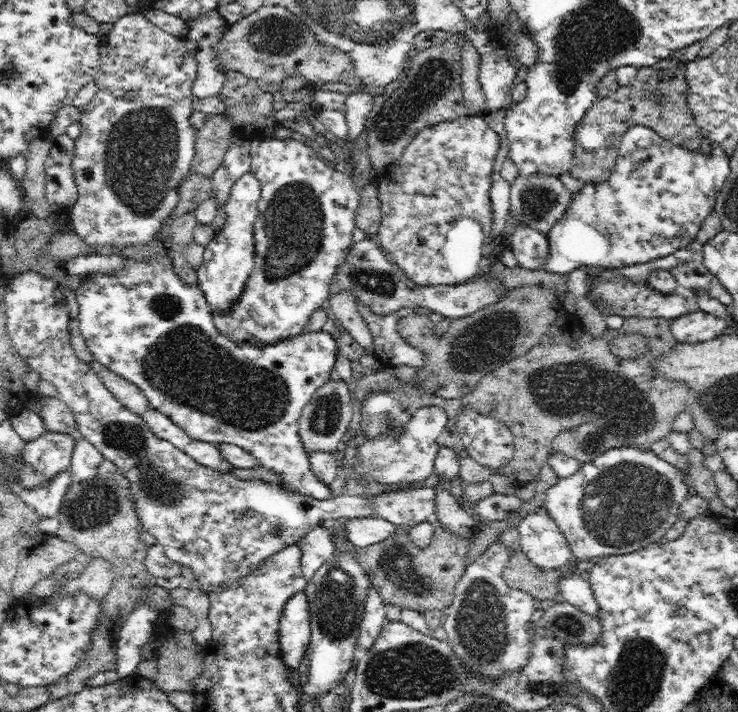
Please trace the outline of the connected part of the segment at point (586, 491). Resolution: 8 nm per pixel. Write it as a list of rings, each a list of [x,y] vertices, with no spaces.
[[[622,446],[606,450],[592,462],[586,462],[568,478],[559,479],[547,488],[543,507],[564,533],[572,558],[584,561],[634,552],[649,544],[661,542],[666,531],[679,519],[680,505],[692,489],[686,472],[662,460],[651,449]]]

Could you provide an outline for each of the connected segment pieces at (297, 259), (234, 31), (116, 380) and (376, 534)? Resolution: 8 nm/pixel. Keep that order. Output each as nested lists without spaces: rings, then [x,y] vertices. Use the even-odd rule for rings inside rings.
[[[267,135],[251,142],[249,172],[254,174],[262,188],[262,200],[258,202],[258,216],[253,226],[255,266],[238,302],[234,302],[229,312],[228,309],[226,312],[213,312],[212,320],[220,334],[226,335],[232,342],[249,342],[256,346],[276,344],[298,336],[304,332],[312,313],[330,298],[330,283],[345,262],[352,244],[352,232],[356,228],[354,220],[361,204],[361,188],[373,182],[373,176],[370,172],[366,180],[359,181],[353,174],[337,172],[326,166],[327,162],[309,144],[291,137],[282,139]]]
[[[264,6],[242,17],[220,39],[218,56],[225,72],[238,71],[254,79],[264,92],[276,93],[289,76],[302,76],[313,87],[326,82],[344,82],[351,92],[363,88],[348,53],[318,42],[315,34],[287,7]]]
[[[94,360],[91,367],[103,385],[121,402],[122,407],[139,416],[146,412],[146,408],[150,408],[146,395],[133,382]]]
[[[356,517],[346,523],[345,536],[354,547],[364,548],[386,540],[396,525],[383,518]]]

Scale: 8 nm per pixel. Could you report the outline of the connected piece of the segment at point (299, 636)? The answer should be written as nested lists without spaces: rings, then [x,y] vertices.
[[[304,591],[286,602],[279,623],[281,658],[293,672],[304,667],[311,642],[311,623],[308,599]]]

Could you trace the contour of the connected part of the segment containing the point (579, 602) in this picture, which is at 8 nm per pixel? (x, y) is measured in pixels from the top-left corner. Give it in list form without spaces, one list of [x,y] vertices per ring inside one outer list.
[[[574,569],[566,573],[559,580],[559,598],[568,601],[580,611],[590,616],[599,616],[599,608],[596,602],[591,584],[580,577],[580,572]]]

